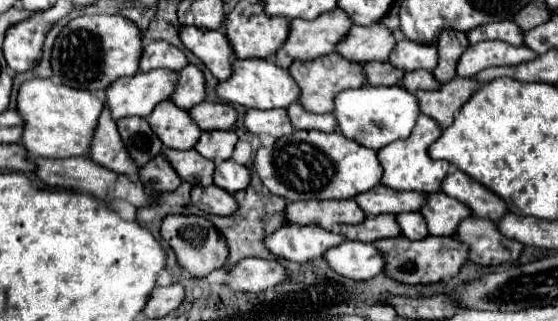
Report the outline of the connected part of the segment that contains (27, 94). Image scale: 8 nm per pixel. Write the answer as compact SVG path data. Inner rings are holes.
M55 76L25 81L17 95L17 111L23 117L23 135L19 139L19 145L25 147L33 157L65 159L87 155L101 109L101 99L87 91L71 89L57 81Z

